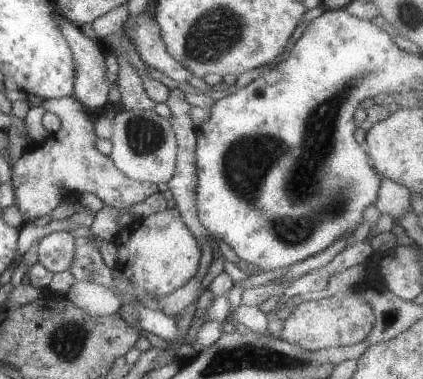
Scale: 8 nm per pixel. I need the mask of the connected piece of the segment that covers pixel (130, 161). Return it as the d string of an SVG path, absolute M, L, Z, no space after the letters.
M153 109L118 112L113 119L112 150L109 157L128 178L138 182L160 184L168 182L176 172L178 158L178 142L174 126L168 118L164 118Z

